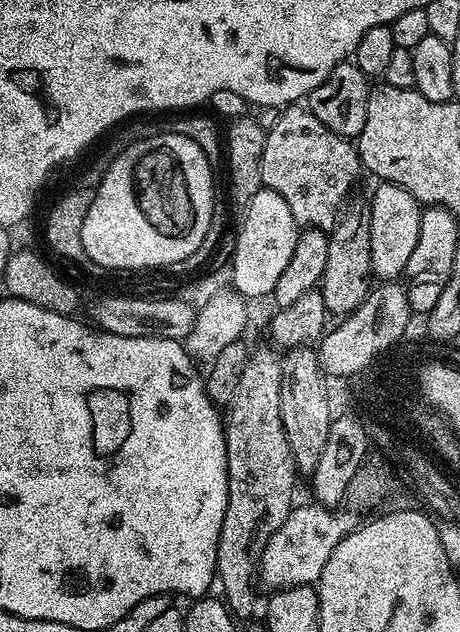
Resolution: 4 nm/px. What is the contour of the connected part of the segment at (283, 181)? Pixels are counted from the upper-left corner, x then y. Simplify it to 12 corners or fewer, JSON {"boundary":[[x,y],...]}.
{"boundary":[[307,106],[267,128],[260,182],[325,233],[362,168]]}

